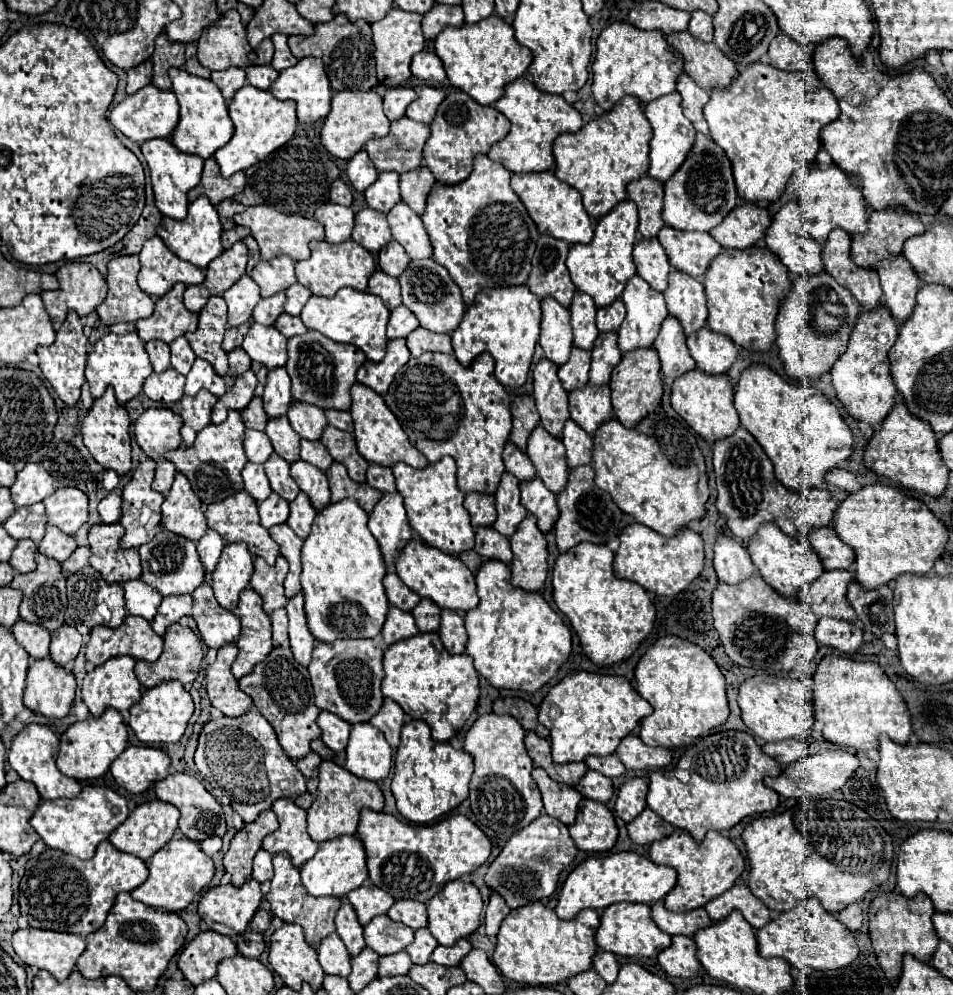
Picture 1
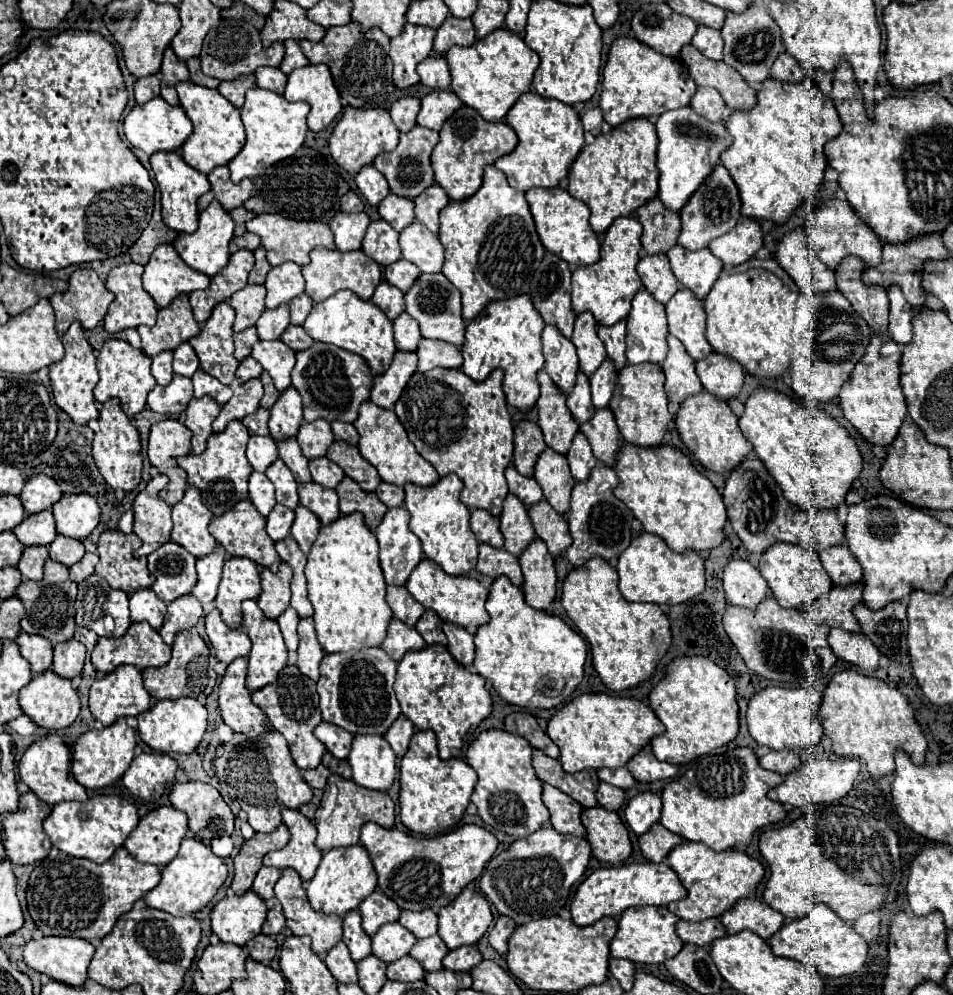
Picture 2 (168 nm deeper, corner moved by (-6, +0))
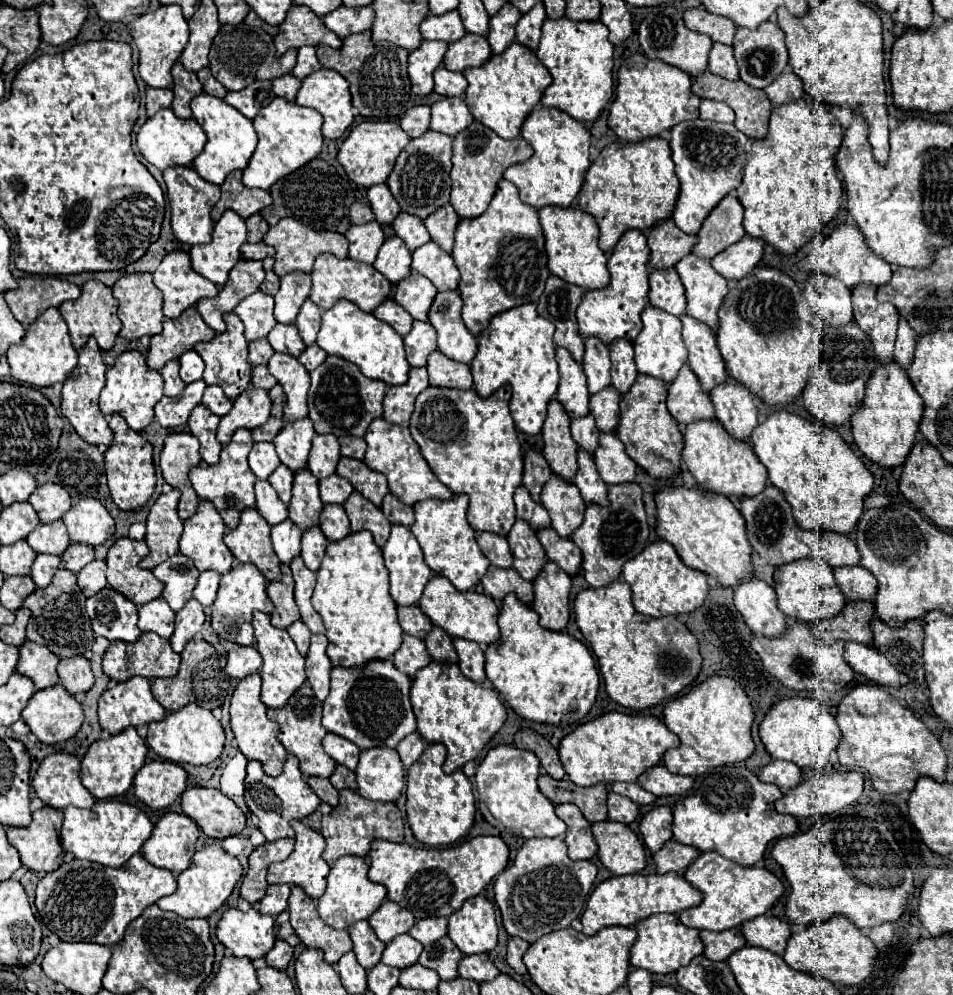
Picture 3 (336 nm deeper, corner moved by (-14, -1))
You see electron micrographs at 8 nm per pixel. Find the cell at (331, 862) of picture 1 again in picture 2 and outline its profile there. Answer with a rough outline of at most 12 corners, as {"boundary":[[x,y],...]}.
{"boundary":[[360,845],[322,855],[306,895],[316,911],[344,915],[376,889]]}

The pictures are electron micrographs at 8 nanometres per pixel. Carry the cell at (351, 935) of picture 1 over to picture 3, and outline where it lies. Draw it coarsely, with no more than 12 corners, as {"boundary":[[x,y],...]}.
{"boundary":[[366,920],[352,924],[354,954],[366,970],[380,962],[386,944]]}

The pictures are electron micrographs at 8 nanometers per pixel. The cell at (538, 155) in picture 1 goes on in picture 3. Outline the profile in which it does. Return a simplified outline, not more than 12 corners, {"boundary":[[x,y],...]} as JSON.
{"boundary":[[536,106],[534,154],[510,166],[524,204],[568,208],[590,168],[590,134]]}

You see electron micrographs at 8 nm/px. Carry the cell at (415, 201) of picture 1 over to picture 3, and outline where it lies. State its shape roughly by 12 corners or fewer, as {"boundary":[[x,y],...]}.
{"boundary":[[450,204],[430,214],[424,224],[432,240],[452,252],[458,214]]}

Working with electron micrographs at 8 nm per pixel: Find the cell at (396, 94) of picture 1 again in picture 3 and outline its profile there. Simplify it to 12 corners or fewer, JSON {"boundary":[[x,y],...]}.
{"boundary":[[414,106],[400,126],[410,138],[422,136],[430,126],[430,108]]}

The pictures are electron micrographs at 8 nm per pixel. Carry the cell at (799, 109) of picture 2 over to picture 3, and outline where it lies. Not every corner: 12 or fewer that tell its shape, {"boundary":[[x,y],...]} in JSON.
{"boundary":[[772,110],[736,198],[744,230],[796,254],[836,218],[842,128]]}

